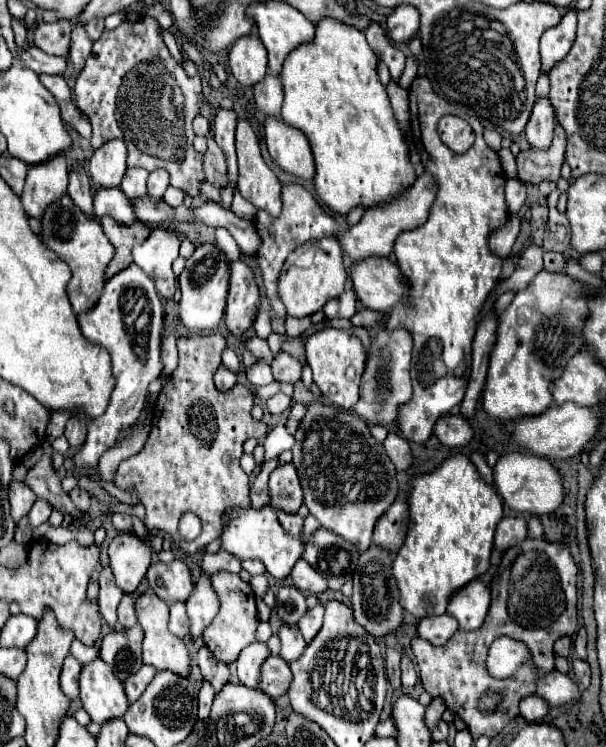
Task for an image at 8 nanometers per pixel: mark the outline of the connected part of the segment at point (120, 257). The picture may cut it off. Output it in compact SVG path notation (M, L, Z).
M101 218L101 226L107 234L107 238L111 240L111 244L115 246L115 256L107 266L105 276L111 278L115 276L119 270L127 268L133 258L131 258L131 248L135 244L141 244L147 236L149 236L149 226L147 224L139 224L139 226L123 226L119 222L115 222L113 218Z

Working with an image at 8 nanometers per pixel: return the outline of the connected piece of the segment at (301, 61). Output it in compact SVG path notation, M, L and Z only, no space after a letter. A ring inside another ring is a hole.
M321 18L315 24L315 36L311 42L299 44L283 62L279 80L283 84L283 110L281 120L287 126L301 130L311 146L315 158L315 192L319 200L337 214L347 214L355 206L373 206L391 196L401 194L415 180L415 172L409 164L407 146L403 134L393 118L387 90L377 76L377 56L367 44L363 30L349 26L335 18Z

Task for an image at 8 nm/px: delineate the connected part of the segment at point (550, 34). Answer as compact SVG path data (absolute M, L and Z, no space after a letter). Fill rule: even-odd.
M567 12L561 22L547 28L541 38L541 70L549 72L573 46L577 32L577 12Z

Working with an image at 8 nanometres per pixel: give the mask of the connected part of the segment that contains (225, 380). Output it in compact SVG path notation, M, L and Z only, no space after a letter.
M221 366L215 374L215 386L219 392L229 392L233 386L237 384L237 378L233 376L233 372L229 372L225 366Z

